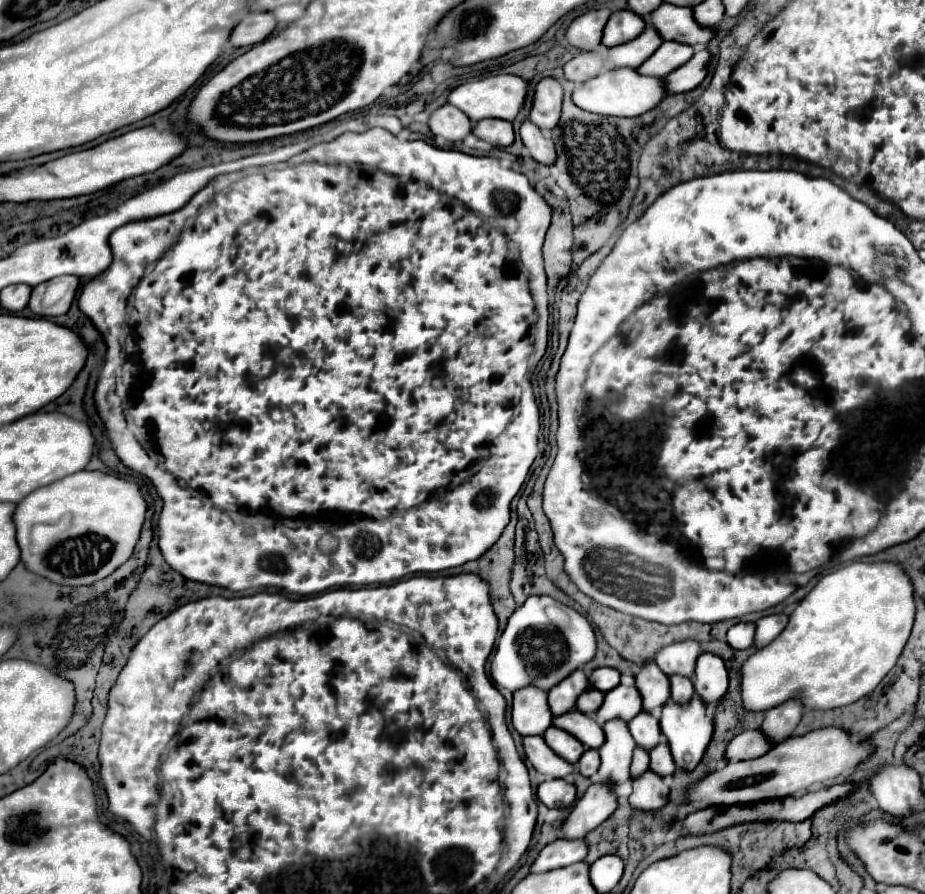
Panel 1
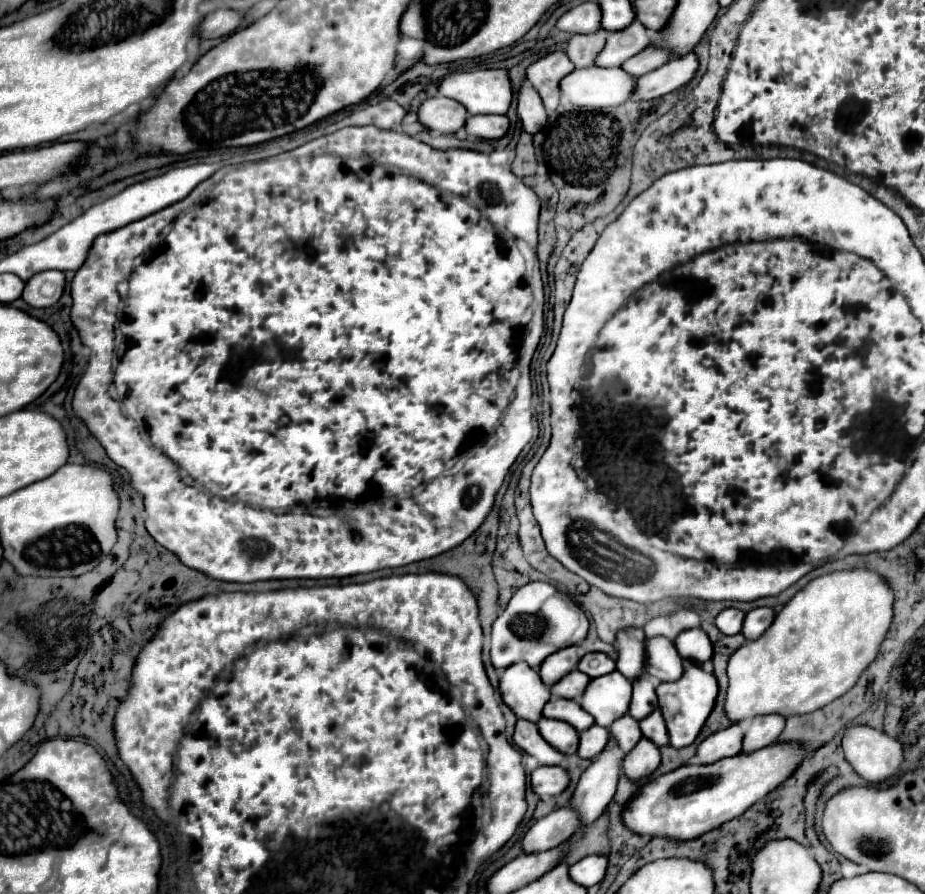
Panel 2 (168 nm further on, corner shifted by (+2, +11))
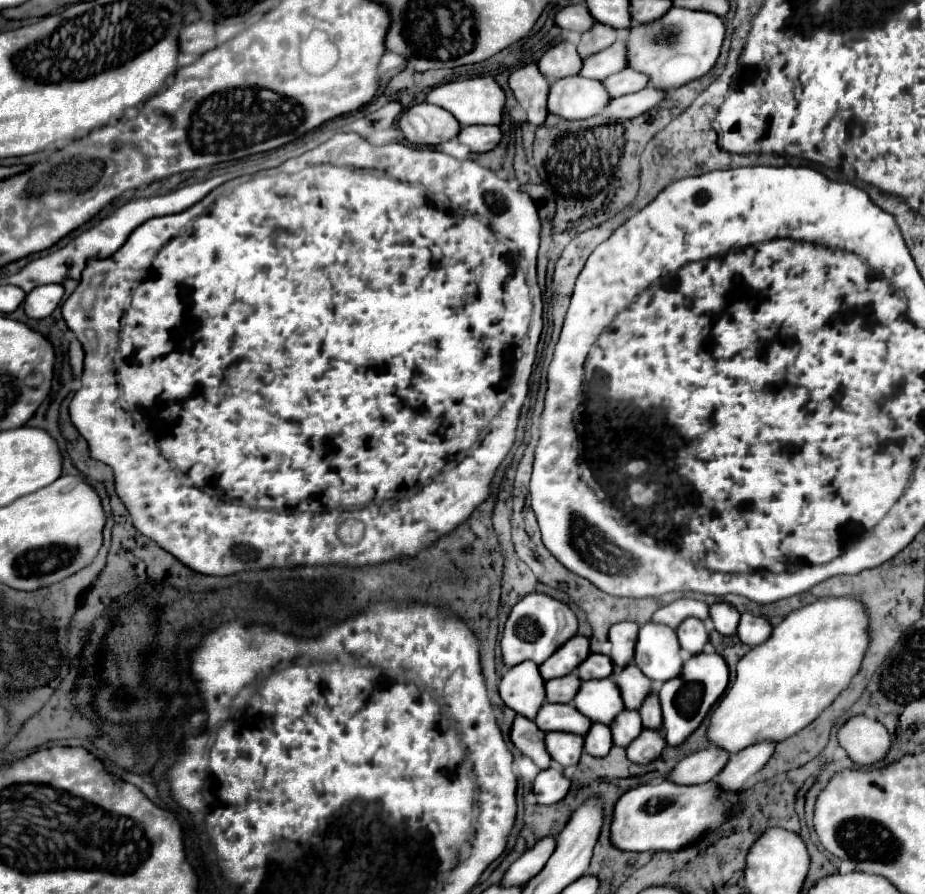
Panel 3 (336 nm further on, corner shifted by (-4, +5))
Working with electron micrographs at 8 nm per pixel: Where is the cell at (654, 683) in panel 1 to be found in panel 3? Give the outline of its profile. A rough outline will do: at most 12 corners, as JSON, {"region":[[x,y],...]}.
{"region":[[617,623],[609,631],[611,661],[617,669],[633,663],[637,623]]}

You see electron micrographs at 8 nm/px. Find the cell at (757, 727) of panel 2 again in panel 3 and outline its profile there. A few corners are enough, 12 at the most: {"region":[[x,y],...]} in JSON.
{"region":[[759,741],[729,757],[715,777],[727,793],[743,789],[773,755],[773,741]]}

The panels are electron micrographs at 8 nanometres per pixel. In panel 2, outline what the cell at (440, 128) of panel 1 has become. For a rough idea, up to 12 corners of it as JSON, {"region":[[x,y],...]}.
{"region":[[447,97],[425,99],[417,109],[423,127],[443,135],[467,121],[461,103]]}

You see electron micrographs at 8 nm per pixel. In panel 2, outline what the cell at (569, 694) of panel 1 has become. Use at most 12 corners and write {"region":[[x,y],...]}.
{"region":[[577,645],[559,649],[543,661],[539,675],[553,685],[575,669]]}

